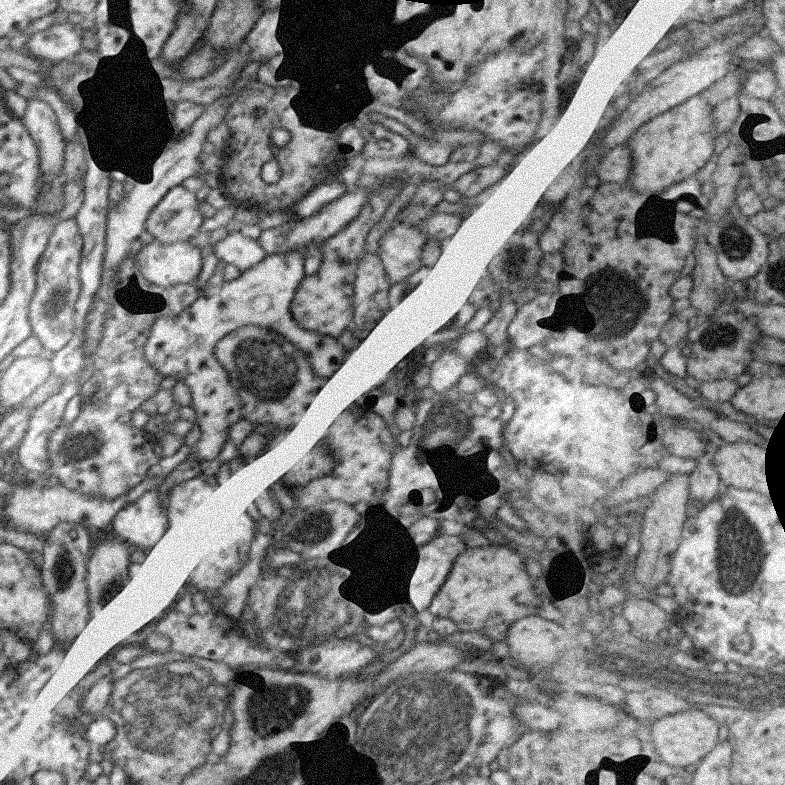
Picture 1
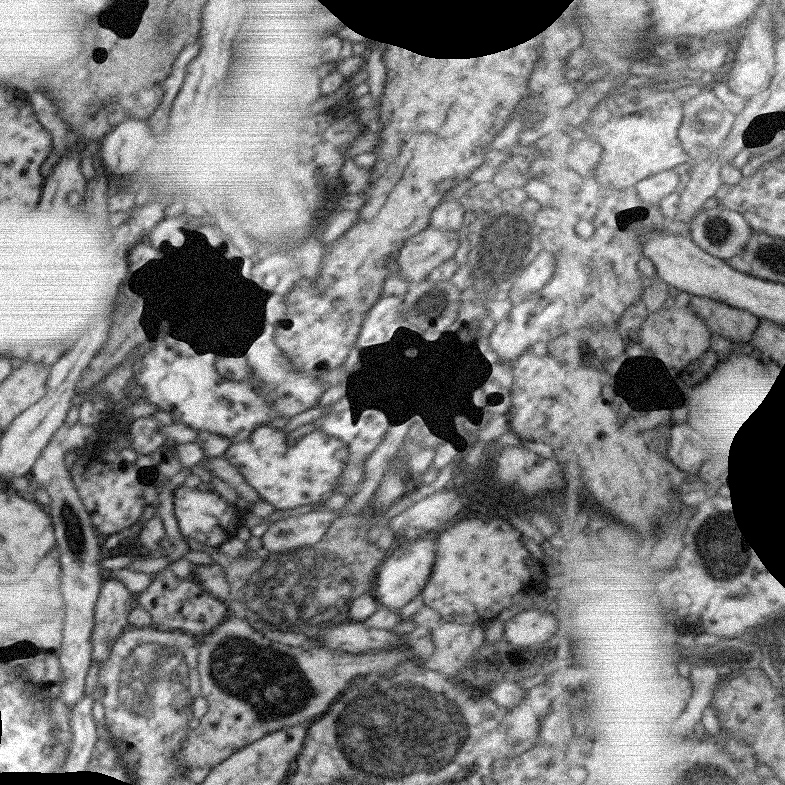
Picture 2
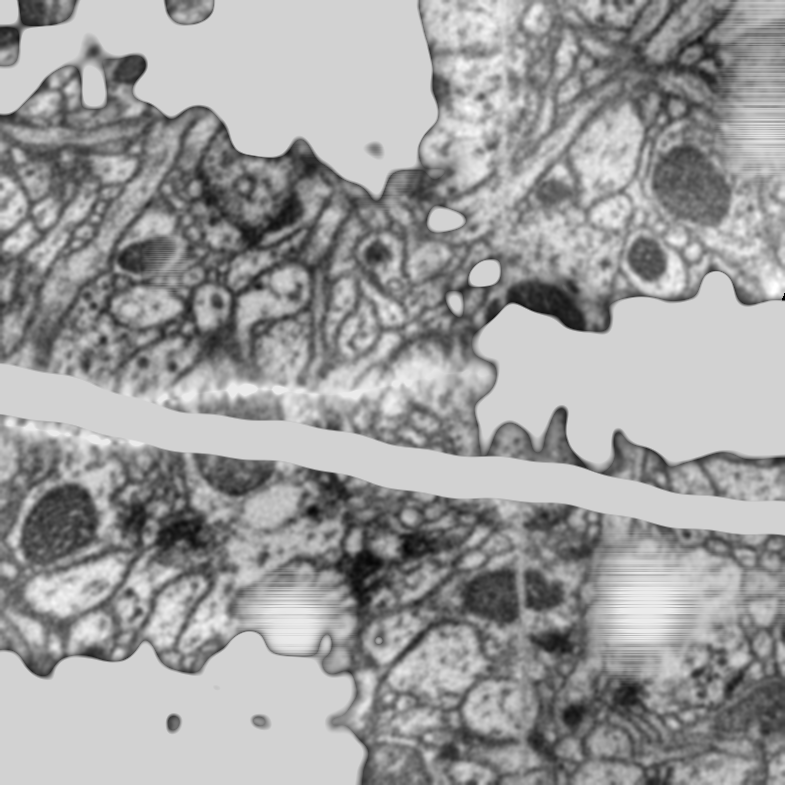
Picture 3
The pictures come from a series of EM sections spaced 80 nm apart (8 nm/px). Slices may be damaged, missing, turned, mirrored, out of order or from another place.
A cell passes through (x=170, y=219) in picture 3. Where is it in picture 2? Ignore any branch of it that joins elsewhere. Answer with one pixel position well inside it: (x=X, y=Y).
(x=173, y=235)

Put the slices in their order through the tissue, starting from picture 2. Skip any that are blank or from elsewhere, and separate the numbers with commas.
2, 1, 3

